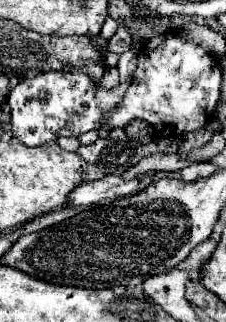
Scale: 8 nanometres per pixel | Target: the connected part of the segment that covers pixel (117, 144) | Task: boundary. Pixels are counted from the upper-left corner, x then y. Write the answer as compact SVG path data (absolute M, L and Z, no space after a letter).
M114 127L108 137L98 137L94 143L82 145L78 155L88 161L84 181L92 181L104 175L122 175L146 155L176 151L178 143L174 137L156 137L146 145L136 145L130 143L130 137L124 133L124 129Z

